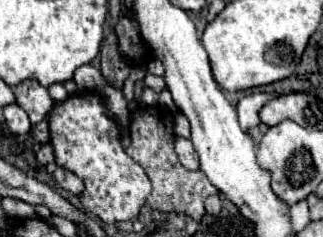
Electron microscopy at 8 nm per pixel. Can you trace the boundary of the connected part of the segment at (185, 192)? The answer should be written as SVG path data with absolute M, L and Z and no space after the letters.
M140 105L136 111L130 113L130 147L126 153L146 171L148 179L152 181L152 193L146 199L146 207L164 211L164 213L180 213L188 215L196 221L204 217L204 201L210 195L220 193L202 171L188 171L178 161L174 151L174 117L162 105Z

